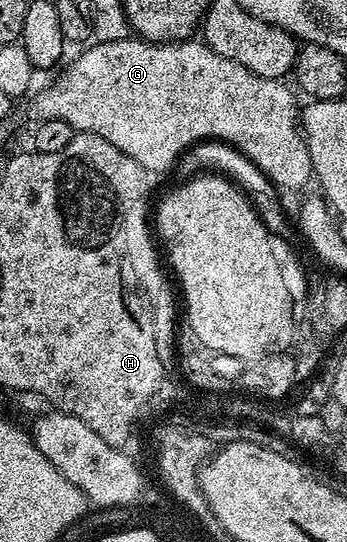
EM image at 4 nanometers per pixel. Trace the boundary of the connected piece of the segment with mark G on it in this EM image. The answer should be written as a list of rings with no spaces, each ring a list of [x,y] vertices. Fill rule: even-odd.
[[[126,38],[115,42],[103,42],[102,44],[90,43],[88,45],[90,48],[70,66],[69,73],[58,84],[53,84],[50,88],[43,89],[34,98],[33,112],[37,115],[36,119],[38,121],[62,120],[63,122],[71,122],[74,133],[94,132],[99,134],[99,138],[107,138],[107,142],[111,142],[111,146],[119,146],[119,150],[123,150],[123,154],[135,158],[135,162],[139,162],[139,166],[143,166],[151,174],[167,171],[180,158],[181,151],[188,144],[193,146],[198,142],[214,140],[224,141],[234,146],[249,160],[253,160],[255,166],[265,172],[278,189],[301,188],[308,180],[312,181],[314,179],[313,163],[301,131],[299,103],[297,104],[296,98],[293,97],[294,89],[292,87],[289,89],[285,82],[281,80],[268,80],[259,74],[248,72],[246,68],[239,66],[239,62],[231,62],[231,58],[223,58],[219,54],[215,54],[215,50],[211,50],[208,44],[204,42],[196,44],[195,41],[196,39],[190,38],[184,42],[174,42],[172,44],[151,44],[140,38]]]

